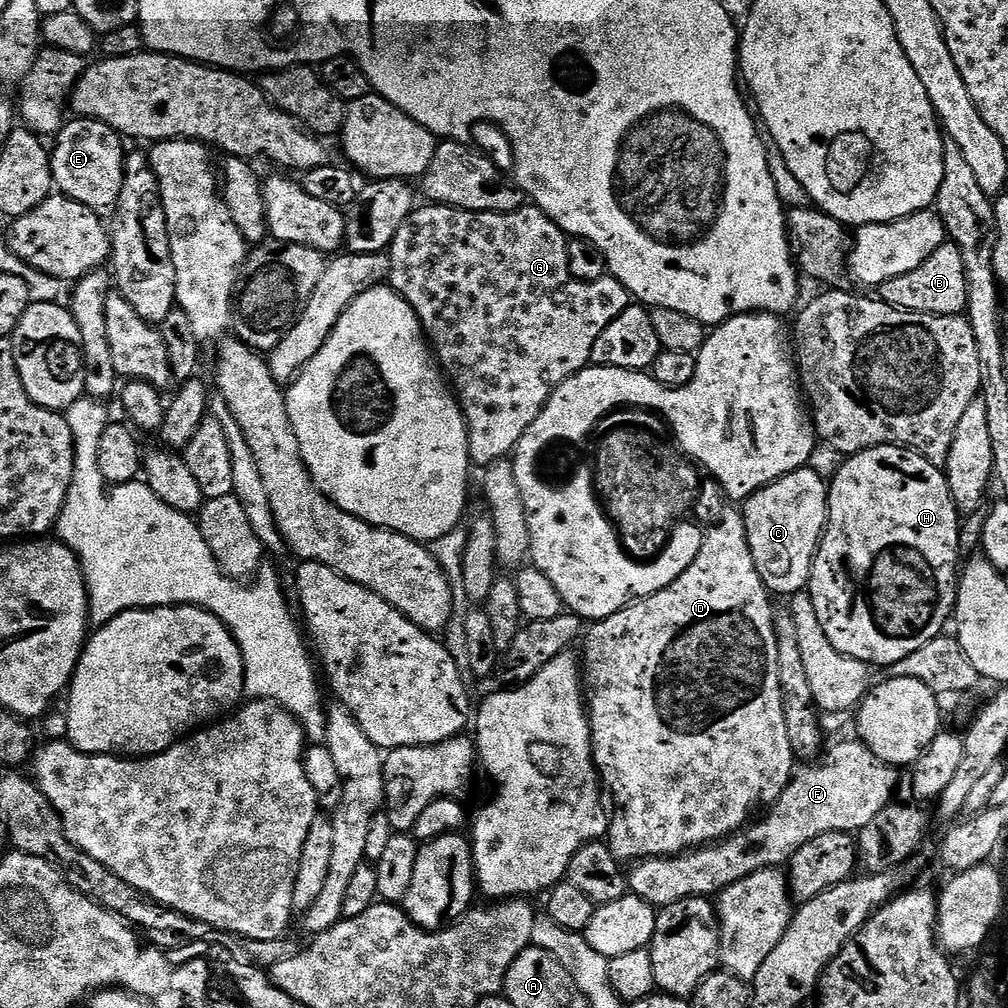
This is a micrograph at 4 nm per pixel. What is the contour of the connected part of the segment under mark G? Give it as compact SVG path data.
M432 204L427 207L428 208L424 208L424 206L417 207L416 211L410 214L410 218L406 218L406 222L402 222L402 230L398 230L398 234L394 234L394 242L386 253L388 257L388 275L386 280L392 289L414 310L414 314L420 320L420 326L424 329L424 335L430 345L431 351L434 353L435 359L438 361L439 367L446 373L447 379L450 381L451 387L458 397L460 410L464 414L464 424L468 427L469 461L471 461L473 465L480 464L479 466L487 466L499 460L509 459L509 457L515 453L522 434L526 434L528 427L538 418L538 414L546 406L546 402L554 394L556 387L562 382L566 382L574 373L589 367L592 351L594 350L594 342L598 342L598 334L602 334L602 330L606 330L606 326L610 326L610 322L614 322L614 318L618 318L618 314L622 314L622 310L626 310L630 307L630 297L628 291L624 289L624 283L611 274L605 274L602 279L595 280L589 284L585 280L574 278L574 274L570 274L570 262L568 261L569 237L541 210L541 208L525 206L519 208L517 212L467 212L461 208L449 208L446 204Z

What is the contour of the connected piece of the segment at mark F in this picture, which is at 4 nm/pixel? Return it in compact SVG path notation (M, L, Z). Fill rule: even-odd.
M859 739L844 740L836 744L832 749L825 751L815 762L805 763L795 769L792 781L782 790L775 804L767 809L768 817L749 823L738 832L724 837L723 840L691 849L680 853L679 856L651 856L649 860L637 860L627 869L628 887L631 895L650 902L657 909L670 906L679 900L694 898L695 896L715 897L725 892L734 882L742 882L750 874L754 874L763 868L780 868L787 865L793 854L806 846L810 838L818 838L818 834L830 834L831 832L859 832L878 810L882 810L890 803L898 792L898 785L902 779L901 773L893 765L882 762Z

